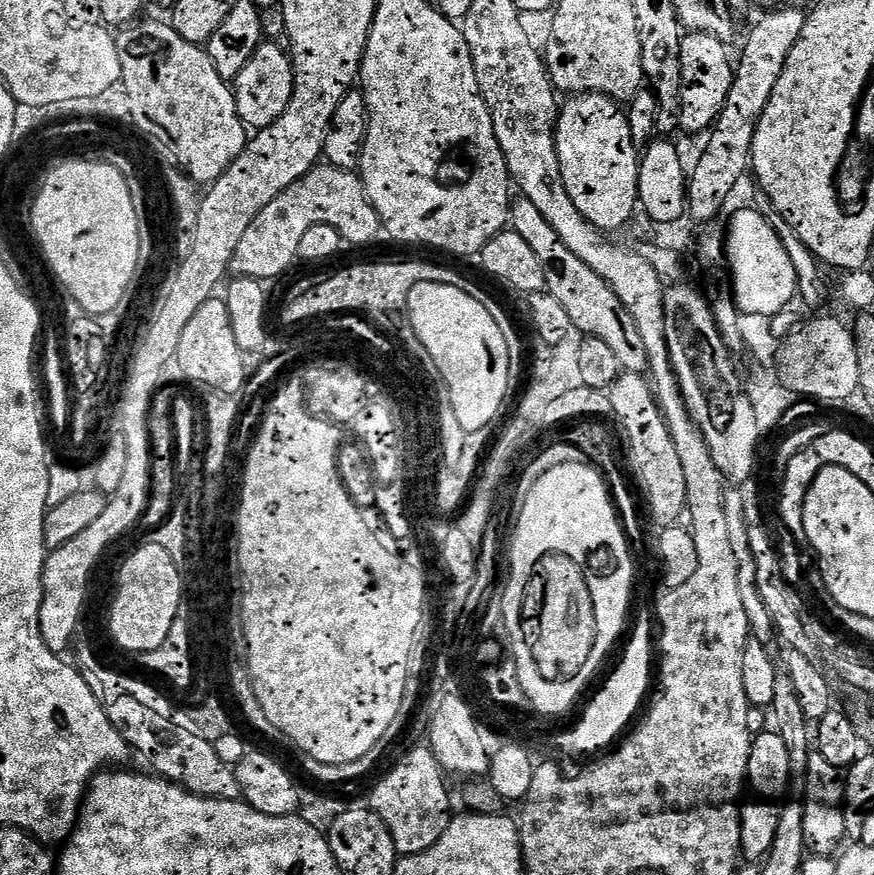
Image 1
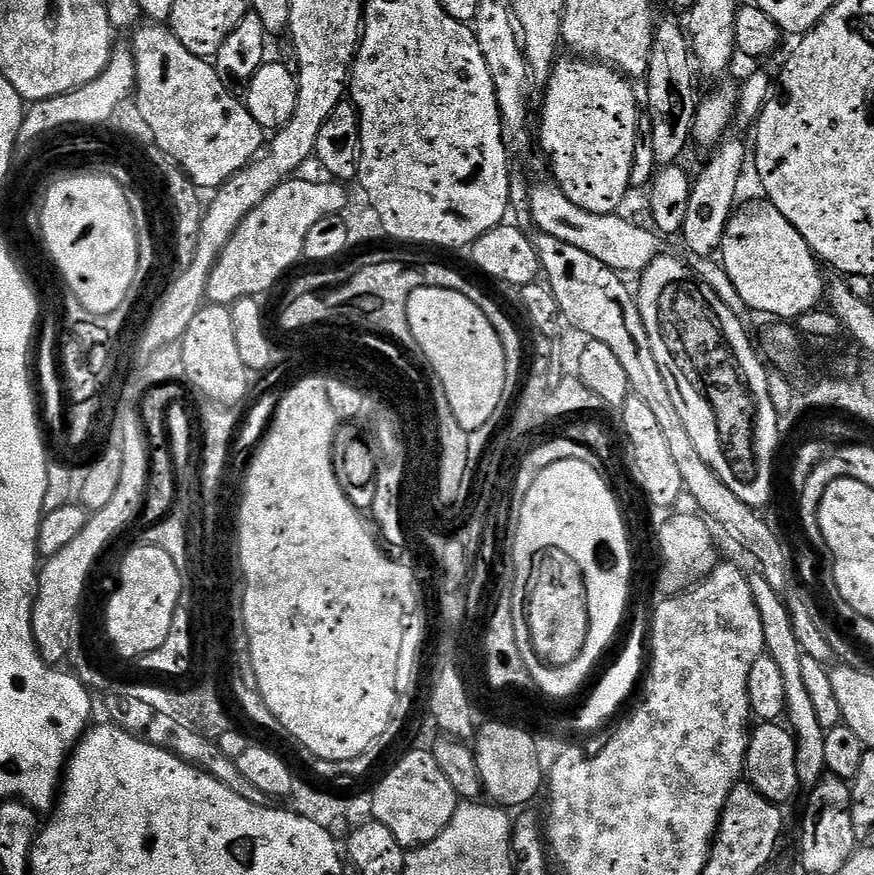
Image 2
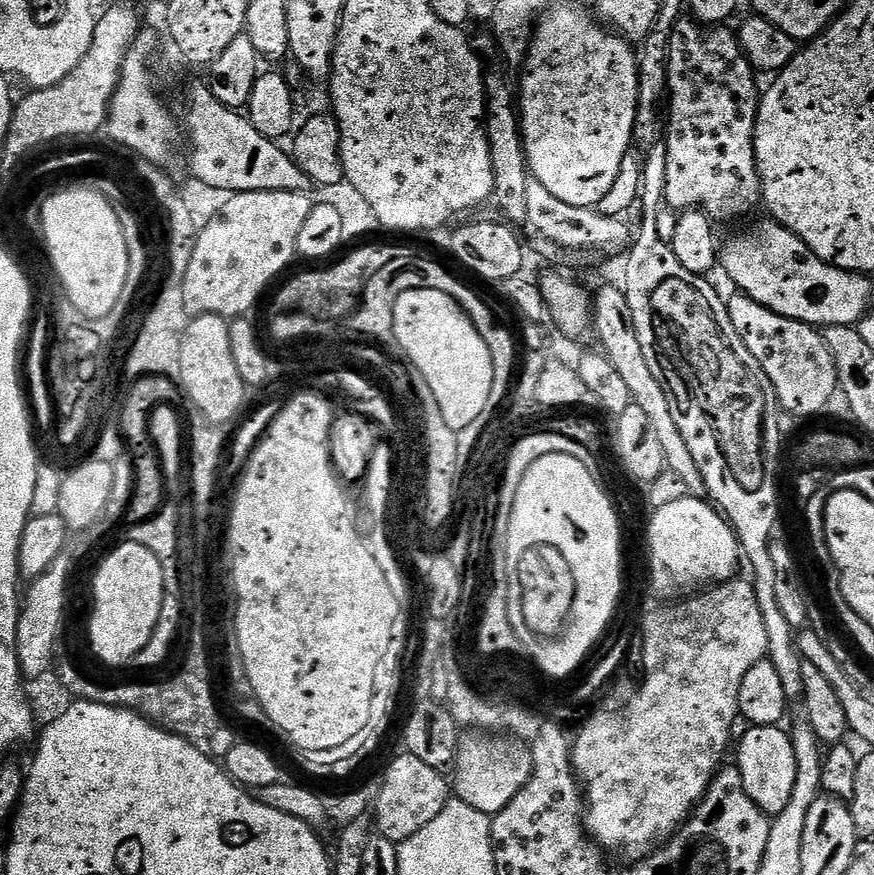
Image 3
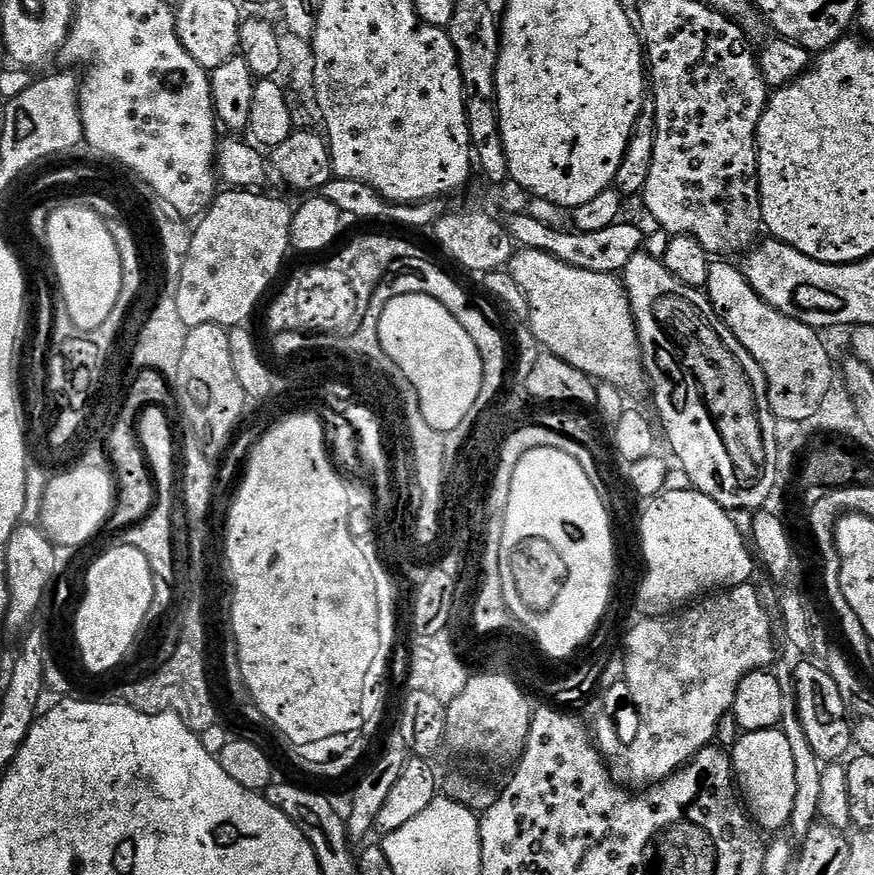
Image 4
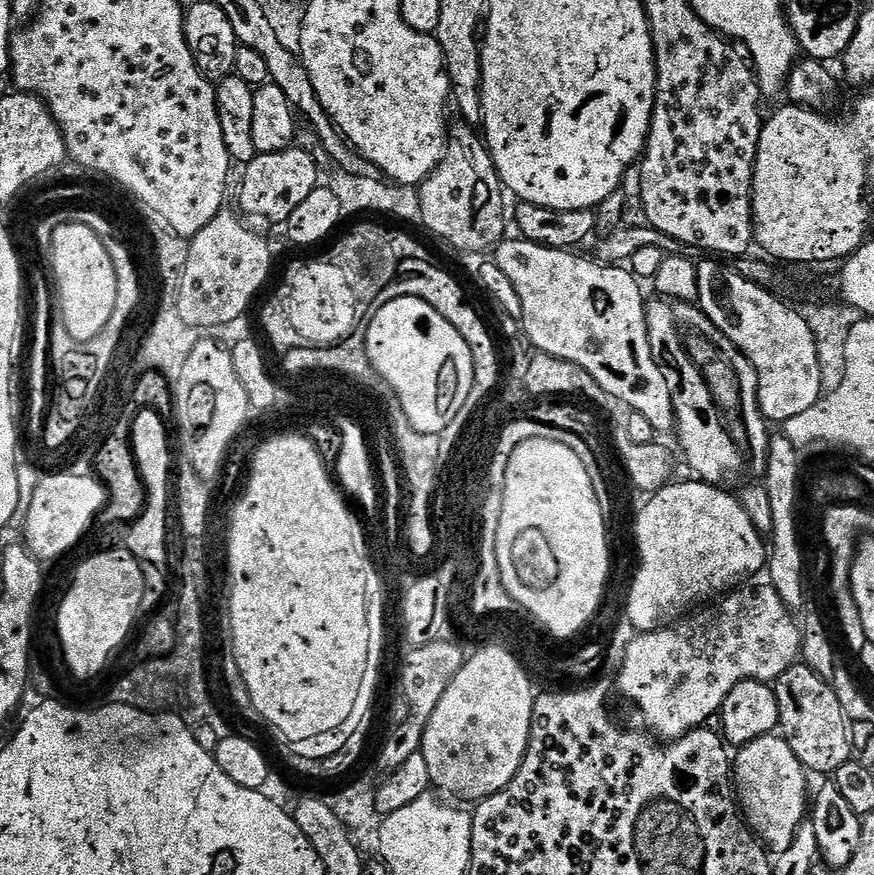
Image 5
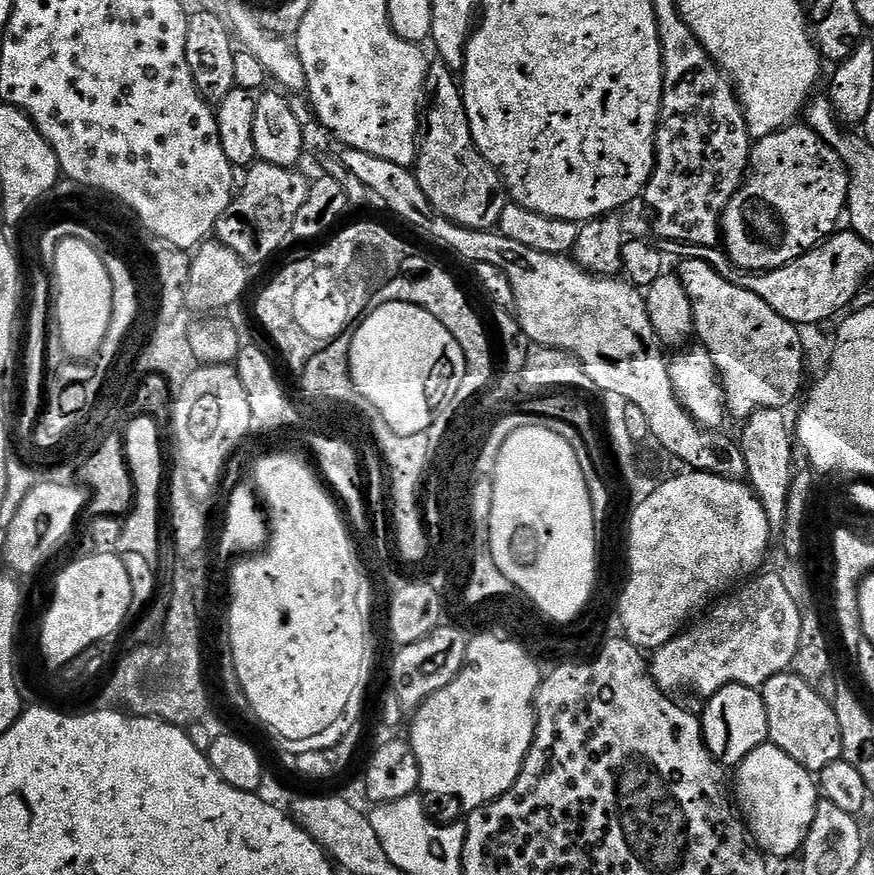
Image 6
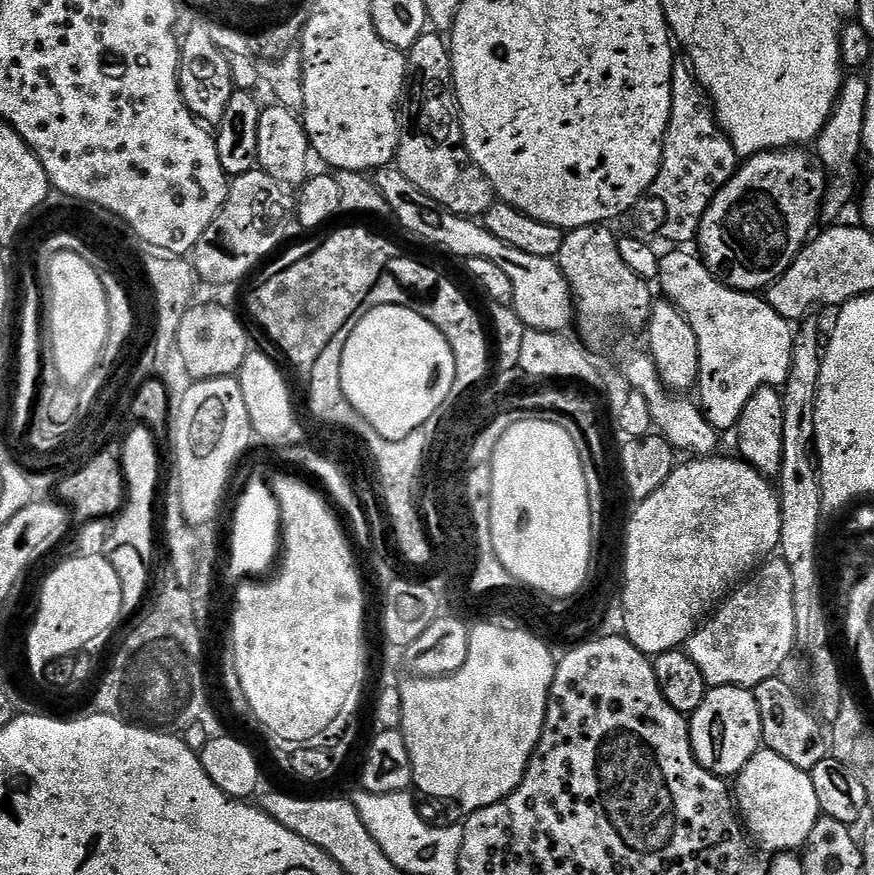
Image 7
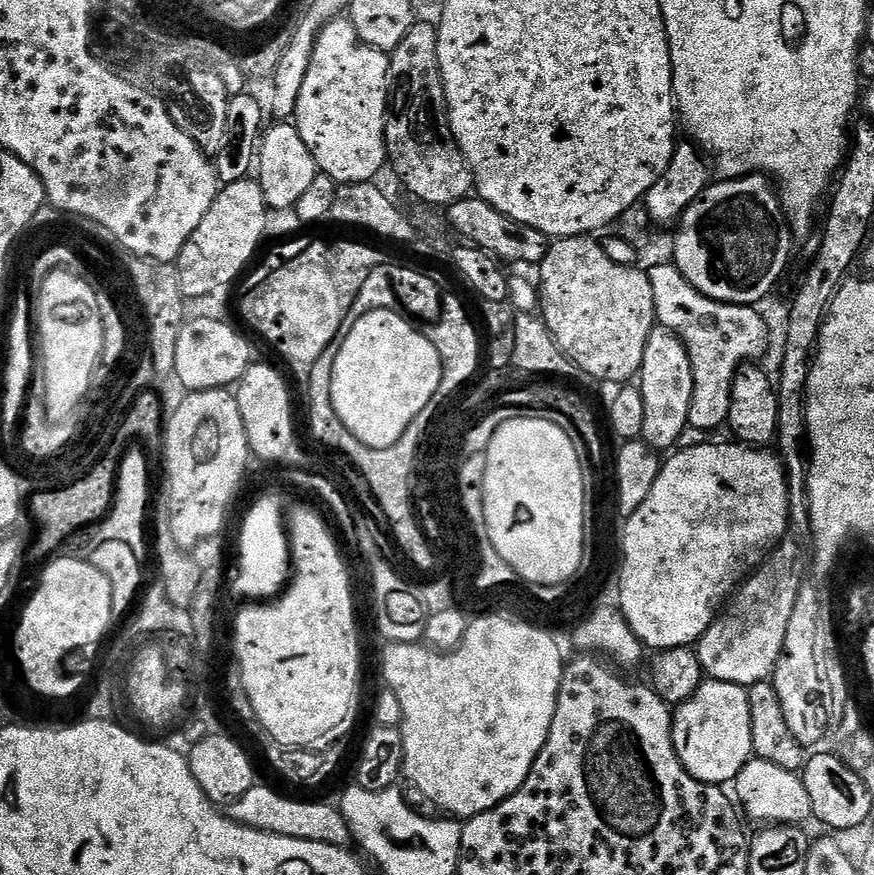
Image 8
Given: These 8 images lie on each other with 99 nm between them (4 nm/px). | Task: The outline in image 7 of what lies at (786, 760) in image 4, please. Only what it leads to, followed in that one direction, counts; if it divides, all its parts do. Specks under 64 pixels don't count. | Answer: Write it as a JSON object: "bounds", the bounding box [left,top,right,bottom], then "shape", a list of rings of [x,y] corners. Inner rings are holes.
{"bounds":[734,750,822,854],"shape":[[[767,750],[756,752],[739,776],[735,777],[734,803],[747,835],[761,849],[764,847],[768,854],[803,849],[822,815],[811,775],[786,762],[782,754]]]}

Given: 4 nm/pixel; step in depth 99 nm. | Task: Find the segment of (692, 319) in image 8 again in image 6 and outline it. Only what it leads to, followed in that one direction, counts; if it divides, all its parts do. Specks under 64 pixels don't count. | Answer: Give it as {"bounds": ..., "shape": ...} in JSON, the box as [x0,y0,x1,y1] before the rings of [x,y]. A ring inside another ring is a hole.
{"bounds":[678,260,804,418],"shape":[[[680,260],[678,275],[682,286],[686,286],[686,294],[690,294],[690,306],[694,310],[694,332],[700,335],[699,343],[712,356],[714,366],[720,371],[724,381],[724,399],[729,413],[739,418],[747,418],[759,408],[787,409],[787,404],[796,400],[800,387],[804,384],[804,344],[800,341],[801,329],[790,323],[782,314],[770,310],[758,294],[750,294],[750,290],[742,290],[742,286],[734,286],[734,282],[726,282],[722,274],[718,274],[706,262],[697,260]]]}

